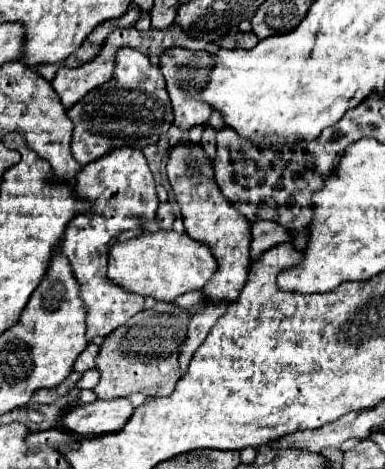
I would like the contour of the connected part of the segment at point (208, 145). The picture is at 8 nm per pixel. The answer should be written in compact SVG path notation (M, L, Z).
M203 124L203 140L201 140L201 144L203 144L209 158L215 158L215 134L217 134L215 128L211 128L209 124Z

